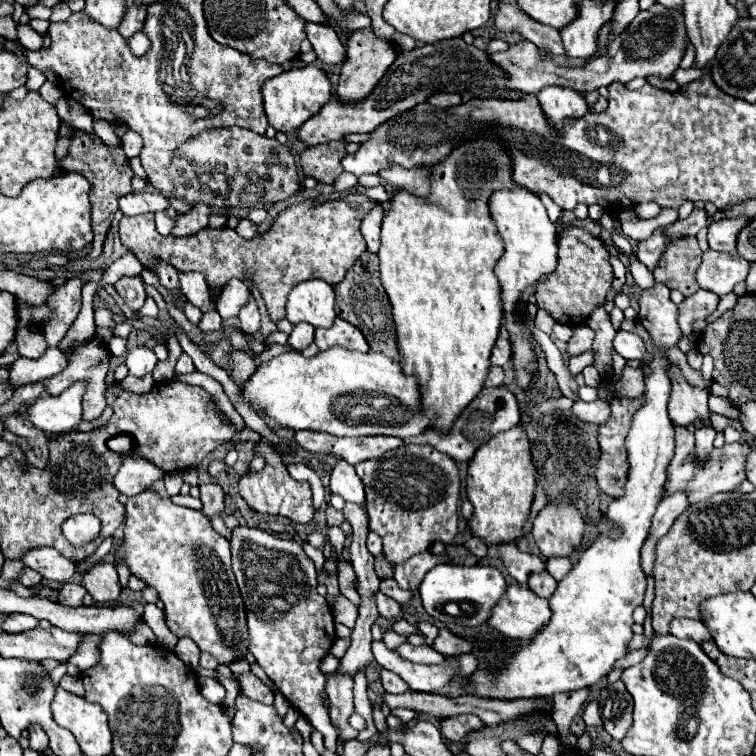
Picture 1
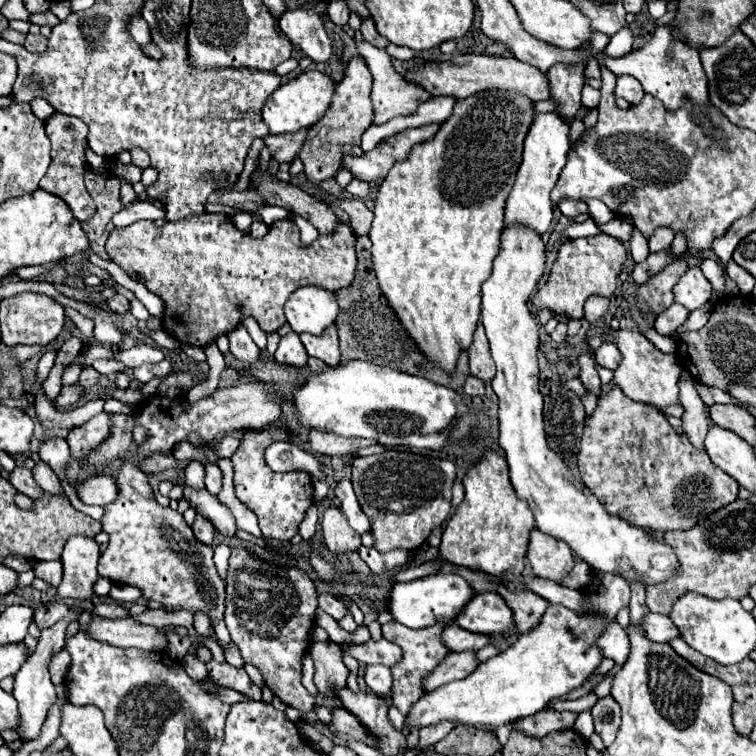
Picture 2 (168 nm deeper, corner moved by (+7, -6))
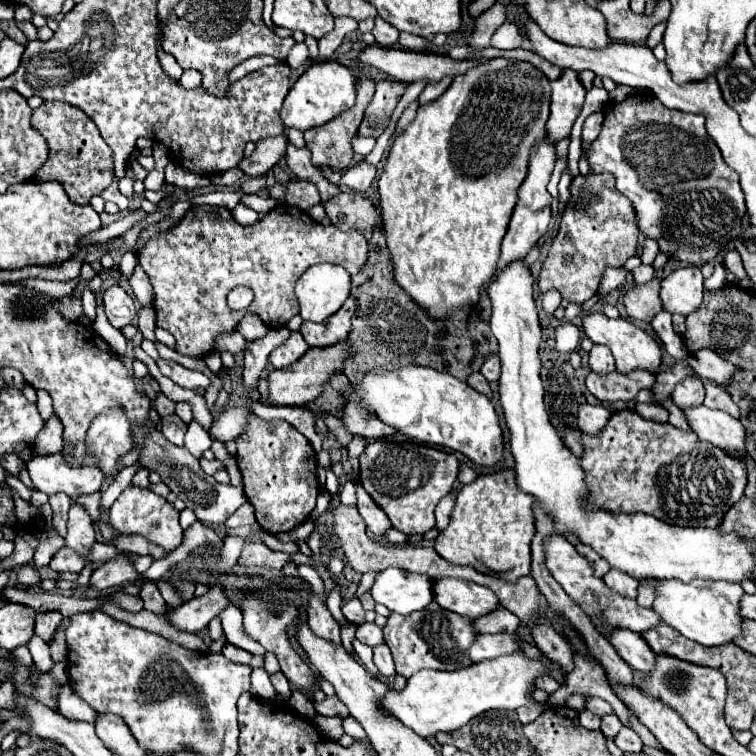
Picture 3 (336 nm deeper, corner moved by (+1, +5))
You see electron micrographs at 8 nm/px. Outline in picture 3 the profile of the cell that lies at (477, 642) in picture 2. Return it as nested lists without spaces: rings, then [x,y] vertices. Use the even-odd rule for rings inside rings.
[[[499,605],[499,609],[475,619],[473,627],[477,633],[513,633],[519,627],[519,619]]]

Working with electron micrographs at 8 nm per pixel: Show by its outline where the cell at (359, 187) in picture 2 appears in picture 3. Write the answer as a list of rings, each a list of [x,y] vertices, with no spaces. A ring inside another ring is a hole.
[[[359,161],[353,167],[349,167],[341,177],[341,185],[349,187],[353,191],[359,191],[359,193],[369,191],[373,181],[375,181],[375,167],[365,161]]]

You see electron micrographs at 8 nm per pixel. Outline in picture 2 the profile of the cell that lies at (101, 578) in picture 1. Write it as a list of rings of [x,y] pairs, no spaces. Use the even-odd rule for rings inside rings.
[[[73,536],[63,550],[63,584],[59,584],[57,594],[59,598],[71,600],[93,600],[95,592],[93,586],[99,578],[97,564],[99,564],[99,544],[85,536]]]

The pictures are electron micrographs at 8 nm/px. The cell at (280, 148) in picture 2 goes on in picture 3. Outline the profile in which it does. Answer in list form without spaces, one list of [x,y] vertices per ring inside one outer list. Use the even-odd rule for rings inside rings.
[[[277,135],[277,137],[267,137],[263,141],[257,141],[257,149],[253,151],[253,155],[241,161],[239,169],[247,175],[247,177],[257,177],[267,173],[271,167],[277,165],[277,161],[285,155],[285,147],[287,147],[287,137],[285,135]]]

